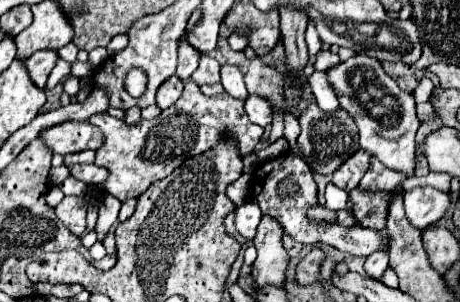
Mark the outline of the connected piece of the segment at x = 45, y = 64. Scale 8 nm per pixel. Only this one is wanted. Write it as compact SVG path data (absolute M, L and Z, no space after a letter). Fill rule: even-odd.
M36 51L36 53L28 59L26 67L28 67L28 71L30 71L32 81L34 81L40 89L46 87L46 81L48 81L48 77L50 77L50 71L54 69L56 63L58 63L58 51Z

